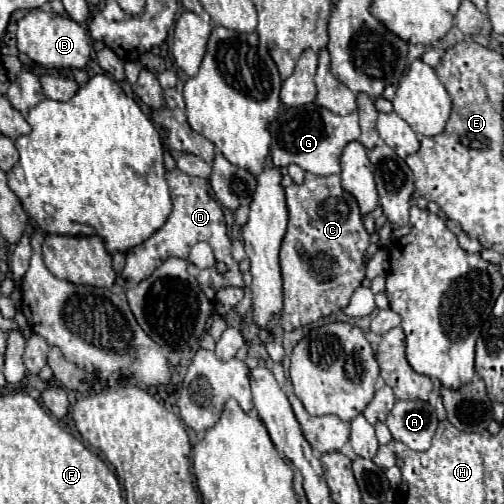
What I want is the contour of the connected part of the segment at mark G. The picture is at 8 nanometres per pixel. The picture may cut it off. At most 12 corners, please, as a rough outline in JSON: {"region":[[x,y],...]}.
{"region":[[317,104],[291,108],[273,128],[275,166],[341,174],[357,110],[335,116]]}

